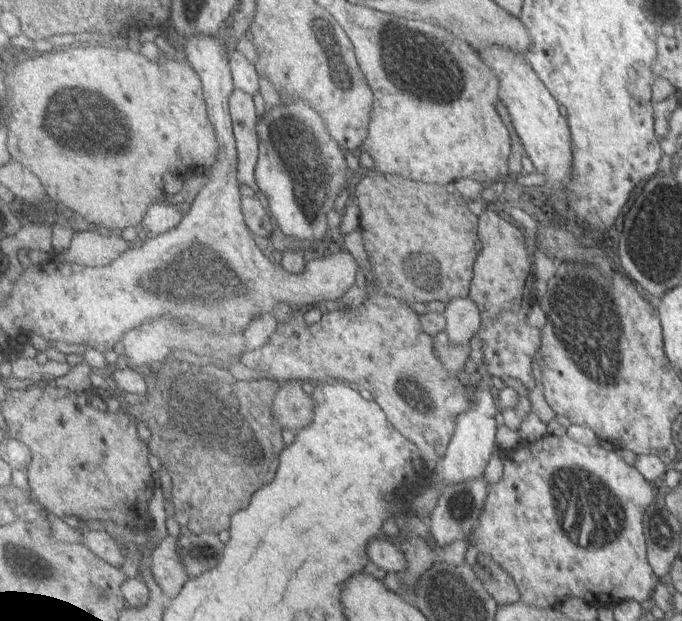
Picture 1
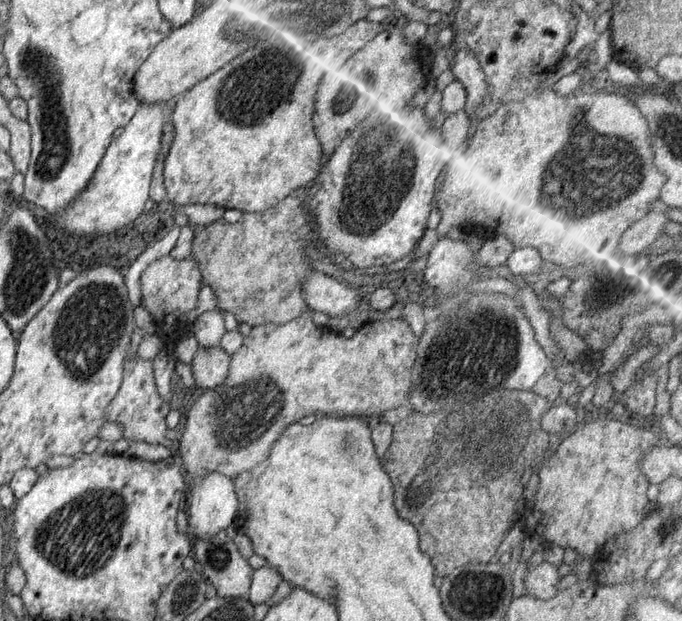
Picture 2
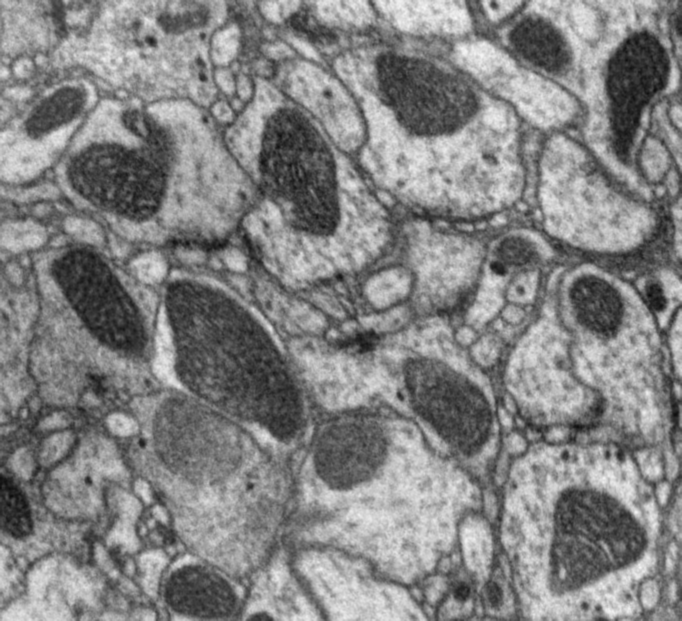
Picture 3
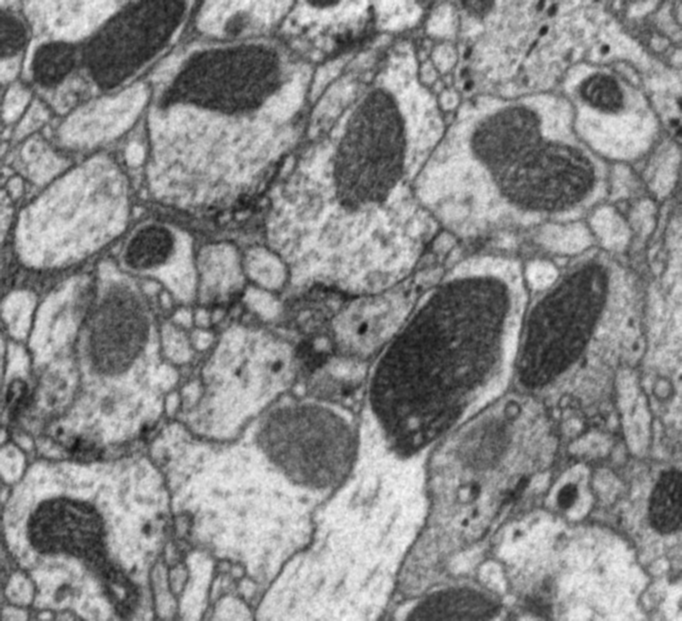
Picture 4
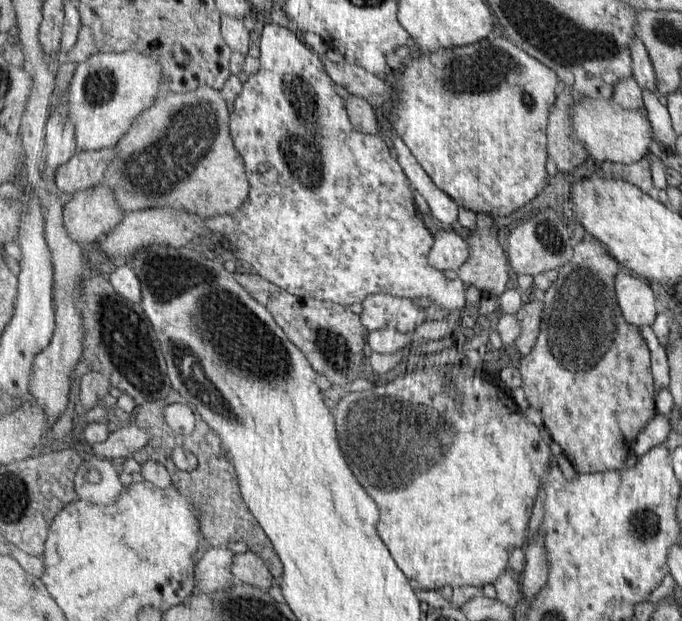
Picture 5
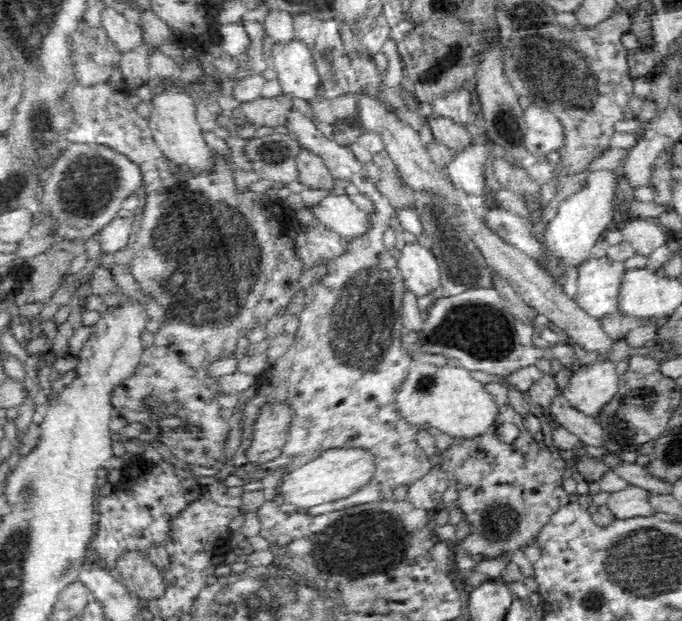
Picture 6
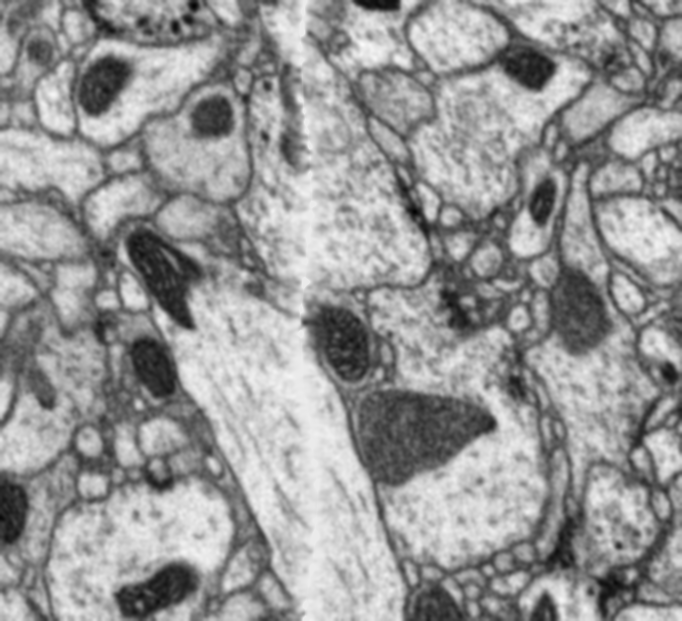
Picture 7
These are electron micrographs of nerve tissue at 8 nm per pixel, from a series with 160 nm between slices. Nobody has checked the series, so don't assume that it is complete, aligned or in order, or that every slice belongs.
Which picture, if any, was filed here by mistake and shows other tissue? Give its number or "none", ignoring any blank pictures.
6

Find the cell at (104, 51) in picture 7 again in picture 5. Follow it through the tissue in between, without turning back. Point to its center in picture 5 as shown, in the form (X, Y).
(109, 93)

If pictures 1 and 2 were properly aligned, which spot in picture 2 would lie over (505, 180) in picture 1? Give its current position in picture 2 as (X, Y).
(177, 206)

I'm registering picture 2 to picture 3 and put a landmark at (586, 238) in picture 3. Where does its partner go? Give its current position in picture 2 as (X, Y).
(92, 234)

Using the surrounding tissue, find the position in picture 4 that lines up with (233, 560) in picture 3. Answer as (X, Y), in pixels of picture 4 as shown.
(436, 572)

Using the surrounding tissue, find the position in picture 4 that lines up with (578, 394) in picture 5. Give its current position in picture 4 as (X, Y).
(105, 401)

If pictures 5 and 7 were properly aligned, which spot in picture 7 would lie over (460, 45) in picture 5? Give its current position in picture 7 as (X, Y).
(457, 50)

